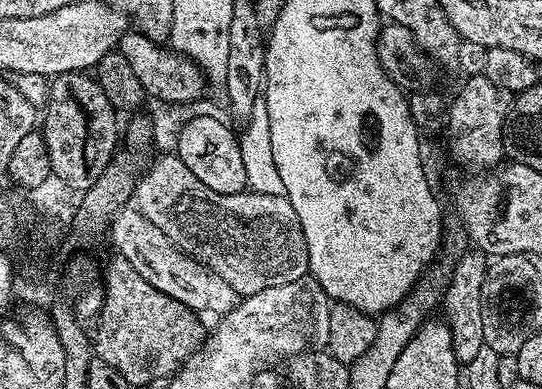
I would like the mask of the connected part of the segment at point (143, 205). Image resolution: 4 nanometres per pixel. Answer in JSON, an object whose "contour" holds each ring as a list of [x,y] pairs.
{"contour":[[[160,153],[157,158],[159,159],[157,159],[148,170],[146,167],[145,173],[140,177],[139,183],[135,186],[133,206],[134,209],[141,211],[145,216],[145,220],[149,220],[155,224],[177,249],[181,252],[185,252],[191,258],[196,258],[200,264],[207,266],[217,276],[221,276],[221,280],[225,280],[225,284],[229,284],[229,288],[233,288],[241,296],[256,294],[257,292],[261,292],[261,288],[273,288],[274,286],[297,282],[308,277],[309,271],[307,268],[307,245],[305,244],[305,236],[301,232],[301,222],[297,220],[297,212],[293,212],[293,204],[289,204],[289,200],[286,196],[283,194],[265,196],[264,194],[253,194],[250,192],[241,194],[218,194],[217,192],[213,192],[213,188],[205,188],[205,184],[201,184],[201,180],[197,180],[197,176],[193,176],[193,172],[189,172],[189,168],[185,168],[185,164],[179,159],[178,153]]]}

